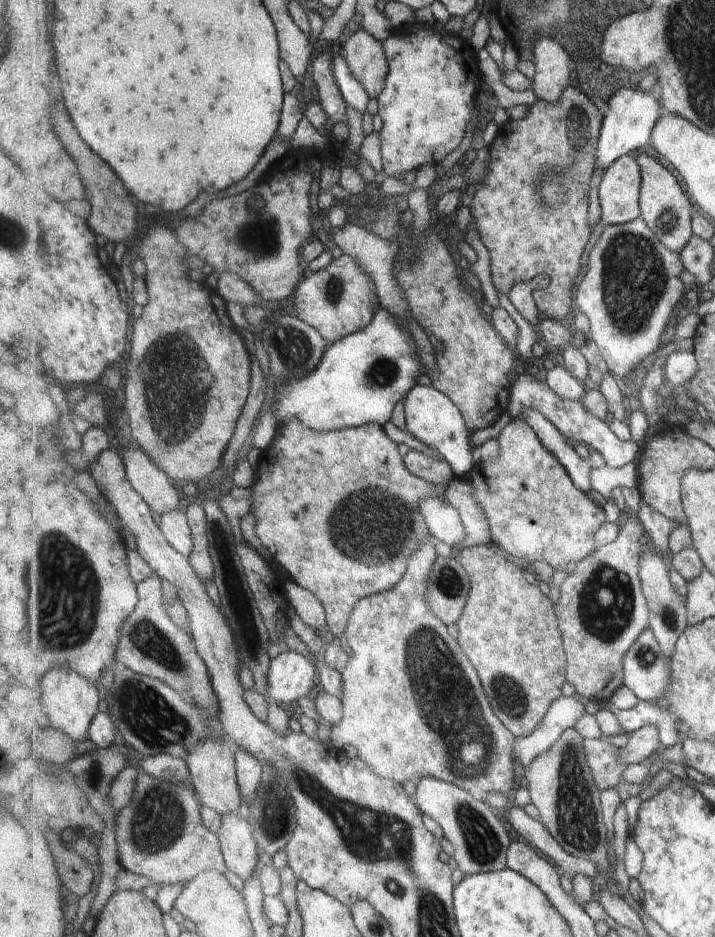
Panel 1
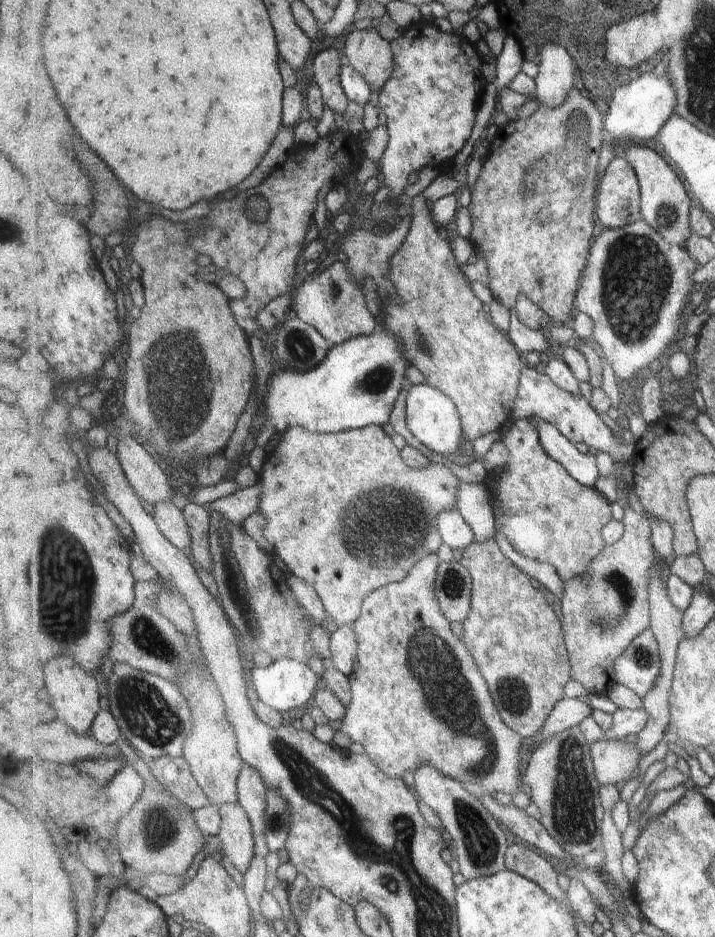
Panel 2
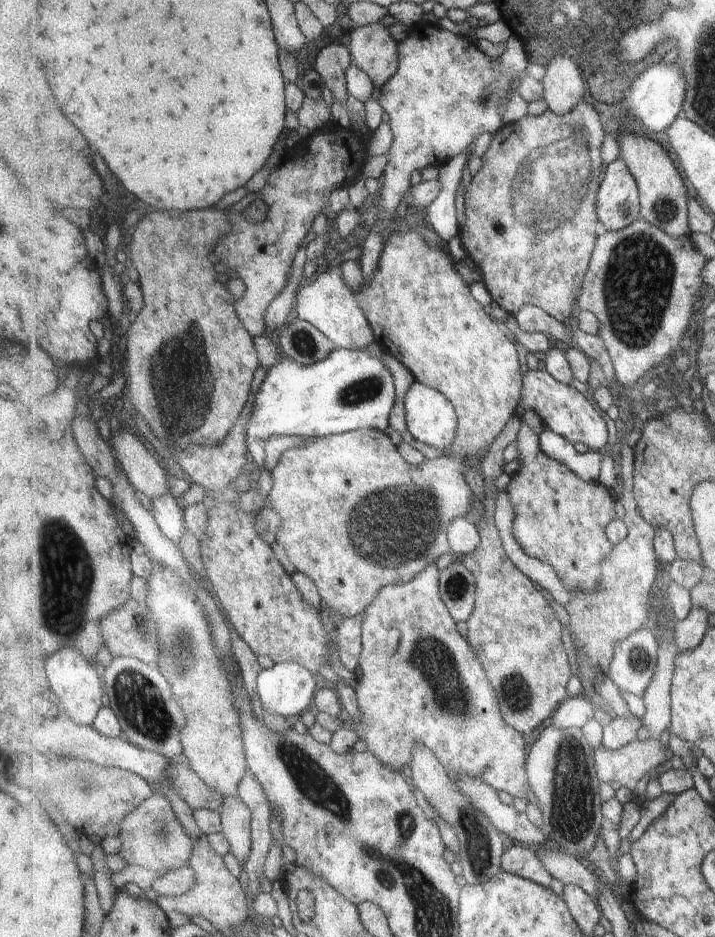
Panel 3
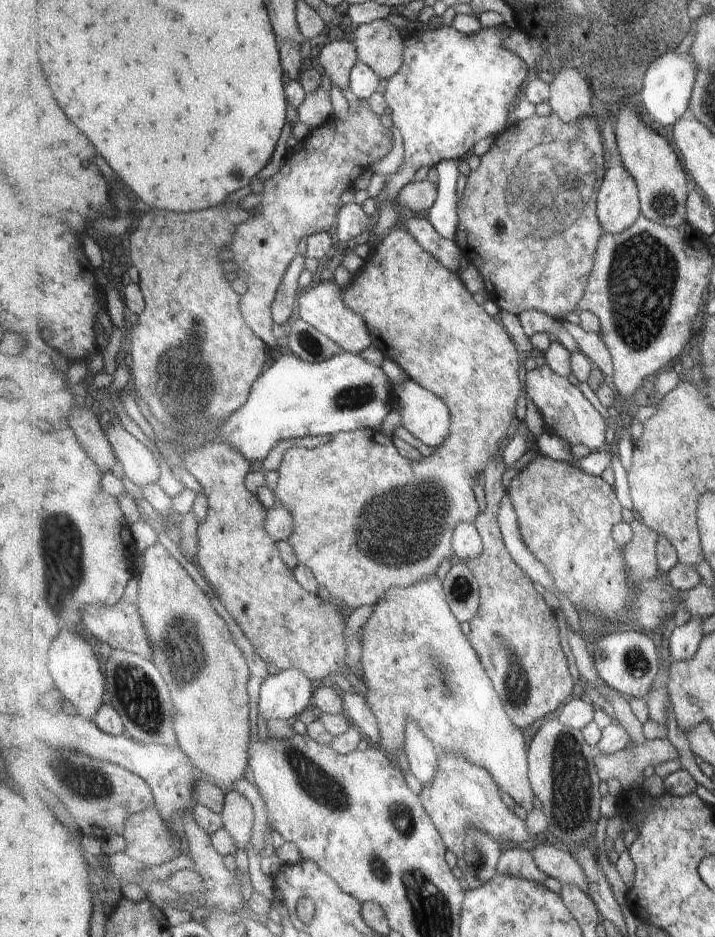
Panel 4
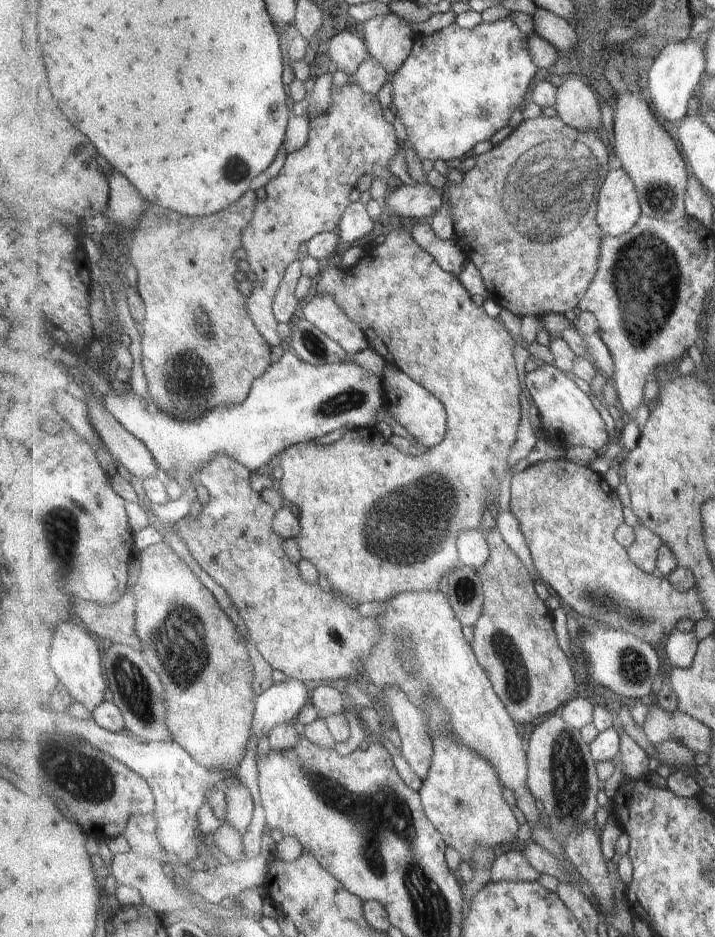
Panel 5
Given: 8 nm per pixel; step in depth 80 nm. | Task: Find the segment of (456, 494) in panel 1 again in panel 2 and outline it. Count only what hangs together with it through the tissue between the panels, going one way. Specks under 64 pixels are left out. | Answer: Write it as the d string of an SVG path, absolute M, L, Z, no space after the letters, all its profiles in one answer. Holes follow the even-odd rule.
M459 482L457 490L457 511L473 530L476 542L485 542L489 538L495 538L495 516L491 508L491 493L485 484L470 484Z

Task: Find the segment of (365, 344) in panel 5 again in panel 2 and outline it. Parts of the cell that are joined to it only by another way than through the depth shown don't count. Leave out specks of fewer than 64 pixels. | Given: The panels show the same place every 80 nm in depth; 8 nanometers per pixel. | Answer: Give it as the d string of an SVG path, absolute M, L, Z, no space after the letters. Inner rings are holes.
M335 261L315 278L304 277L297 285L293 293L293 309L297 317L303 322L313 326L323 334L324 338L339 346L357 336L369 336L377 328L377 319L367 310L365 296L363 296L362 282L357 281L351 272L347 270L347 264Z

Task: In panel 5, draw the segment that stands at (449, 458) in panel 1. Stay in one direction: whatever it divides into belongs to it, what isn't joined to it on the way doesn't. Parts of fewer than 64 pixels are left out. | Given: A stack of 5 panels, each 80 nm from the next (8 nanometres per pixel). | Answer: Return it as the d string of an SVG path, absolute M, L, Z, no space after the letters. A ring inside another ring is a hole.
M387 366L382 379L386 392L385 410L388 414L427 450L441 444L448 431L446 406L422 383L415 382L414 378L397 367L389 369Z

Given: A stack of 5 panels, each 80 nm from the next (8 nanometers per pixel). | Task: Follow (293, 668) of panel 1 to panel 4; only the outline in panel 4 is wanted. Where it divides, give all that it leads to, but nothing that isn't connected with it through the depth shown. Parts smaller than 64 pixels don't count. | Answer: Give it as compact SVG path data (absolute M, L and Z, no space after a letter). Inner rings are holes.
M300 670L269 675L260 688L258 714L267 722L291 720L313 705L313 681Z

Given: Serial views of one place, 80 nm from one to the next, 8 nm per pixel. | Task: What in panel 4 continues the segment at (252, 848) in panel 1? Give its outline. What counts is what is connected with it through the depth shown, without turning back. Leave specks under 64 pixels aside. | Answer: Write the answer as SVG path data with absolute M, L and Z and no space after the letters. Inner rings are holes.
M237 790L226 793L226 803L222 812L225 830L236 840L238 848L243 848L252 840L256 812L254 806Z

